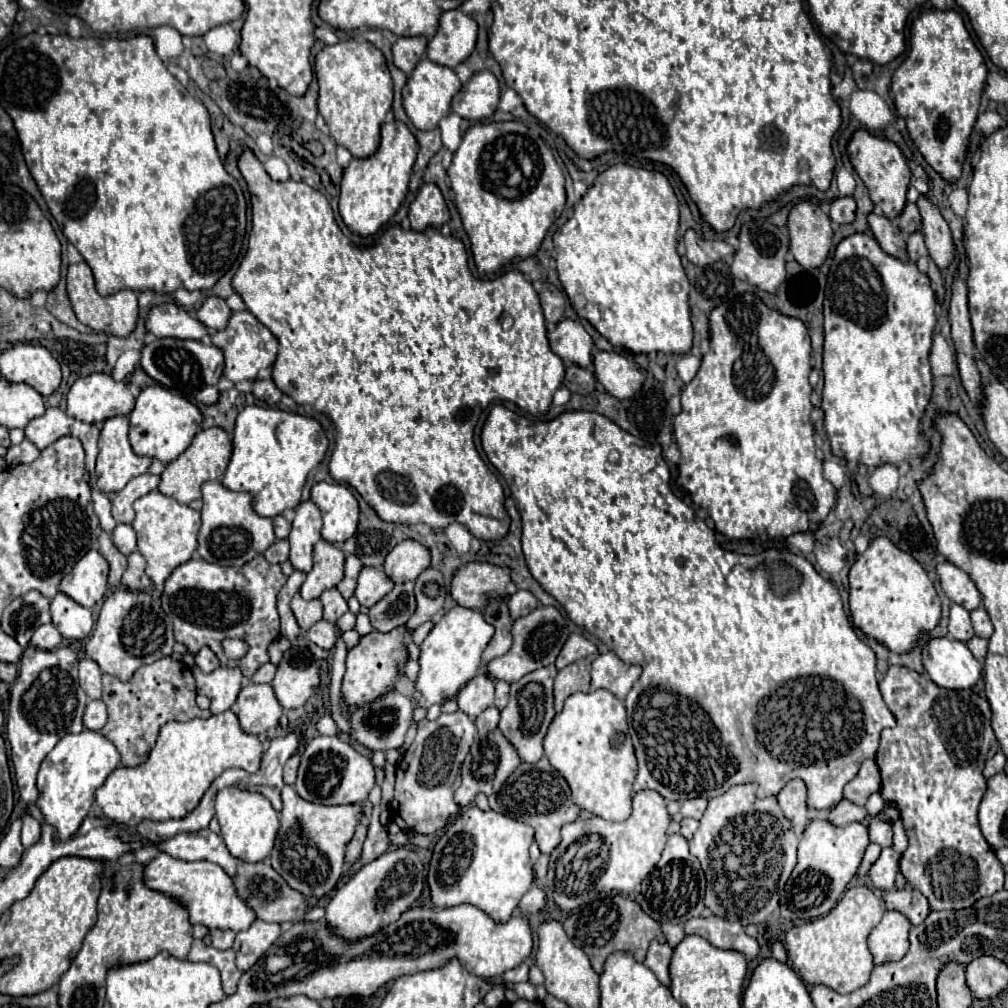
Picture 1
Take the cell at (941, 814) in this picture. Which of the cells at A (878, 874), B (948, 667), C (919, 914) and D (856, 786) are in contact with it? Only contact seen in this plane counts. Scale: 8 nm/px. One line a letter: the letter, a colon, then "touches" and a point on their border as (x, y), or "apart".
A: touches (899, 862)
B: touches (941, 686)
C: touches (922, 895)
D: touches (879, 773)

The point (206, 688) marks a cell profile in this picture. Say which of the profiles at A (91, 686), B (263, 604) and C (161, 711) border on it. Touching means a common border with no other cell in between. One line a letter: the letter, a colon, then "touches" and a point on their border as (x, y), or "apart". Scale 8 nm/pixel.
A: apart
B: touches (238, 668)
C: touches (195, 685)

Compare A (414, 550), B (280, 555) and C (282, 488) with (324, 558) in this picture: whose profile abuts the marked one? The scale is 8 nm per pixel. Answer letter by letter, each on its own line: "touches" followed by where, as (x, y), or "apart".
A: apart
B: apart
C: apart

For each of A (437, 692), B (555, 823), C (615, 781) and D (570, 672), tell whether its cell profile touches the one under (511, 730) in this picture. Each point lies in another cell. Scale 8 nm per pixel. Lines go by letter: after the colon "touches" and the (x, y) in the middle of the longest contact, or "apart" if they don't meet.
A: apart
B: touches (534, 761)
C: touches (545, 734)
D: touches (553, 694)

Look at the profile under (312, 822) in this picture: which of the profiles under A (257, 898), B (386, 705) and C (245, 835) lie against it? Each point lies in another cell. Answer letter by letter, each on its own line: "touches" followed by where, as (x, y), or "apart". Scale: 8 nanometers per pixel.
A: touches (285, 880)
B: apart
C: touches (276, 835)

